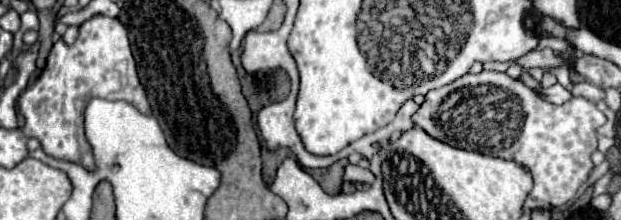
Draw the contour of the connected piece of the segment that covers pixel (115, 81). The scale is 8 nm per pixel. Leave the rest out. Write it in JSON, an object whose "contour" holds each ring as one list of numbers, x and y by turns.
{"contour":[[92,16,80,26,80,34,74,44,68,46,62,38,54,42,40,78,26,88,18,100,18,108,26,118,22,128,24,136,38,138,44,152,54,158,80,162,82,166,94,170,90,144,84,138,84,108,94,96,106,100,126,100,138,106,144,114,150,114,150,104,138,80,136,64,130,52,128,32,118,18]]}

